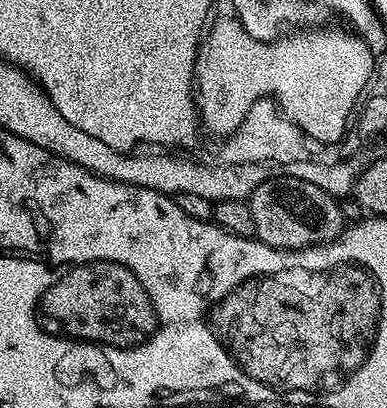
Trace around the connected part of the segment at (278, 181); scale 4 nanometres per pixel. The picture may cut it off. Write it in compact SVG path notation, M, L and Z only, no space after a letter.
M274 176L261 182L261 186L251 192L249 207L255 227L254 239L271 248L285 248L288 252L328 244L337 239L345 227L340 201L336 197L313 182L292 176Z

